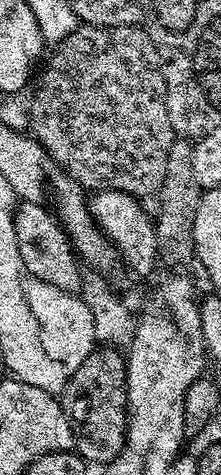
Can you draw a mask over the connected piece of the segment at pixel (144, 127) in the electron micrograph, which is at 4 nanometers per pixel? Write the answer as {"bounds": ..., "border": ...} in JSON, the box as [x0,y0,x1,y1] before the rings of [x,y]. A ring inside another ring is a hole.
{"bounds":[30,24,174,199],"border":[[[81,24],[69,35],[67,39],[55,46],[56,54],[48,61],[44,74],[40,77],[40,86],[36,89],[36,98],[30,101],[30,129],[37,141],[47,150],[49,158],[60,166],[75,181],[88,191],[98,189],[113,189],[126,191],[131,197],[147,199],[155,198],[163,187],[166,176],[166,161],[170,154],[170,147],[174,140],[170,115],[166,107],[166,83],[164,82],[164,69],[160,65],[160,56],[156,44],[145,29],[137,25],[86,25]]]}

